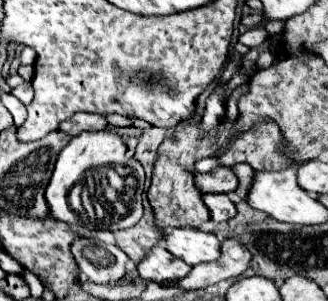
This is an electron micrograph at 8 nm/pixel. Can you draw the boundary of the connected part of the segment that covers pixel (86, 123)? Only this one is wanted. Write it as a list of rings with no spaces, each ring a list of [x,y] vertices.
[[[80,112],[80,114],[74,114],[72,118],[64,120],[58,128],[60,128],[62,132],[66,132],[68,136],[76,136],[76,134],[80,134],[80,132],[84,132],[84,130],[104,130],[106,126],[108,126],[108,122],[106,122],[104,116]]]

